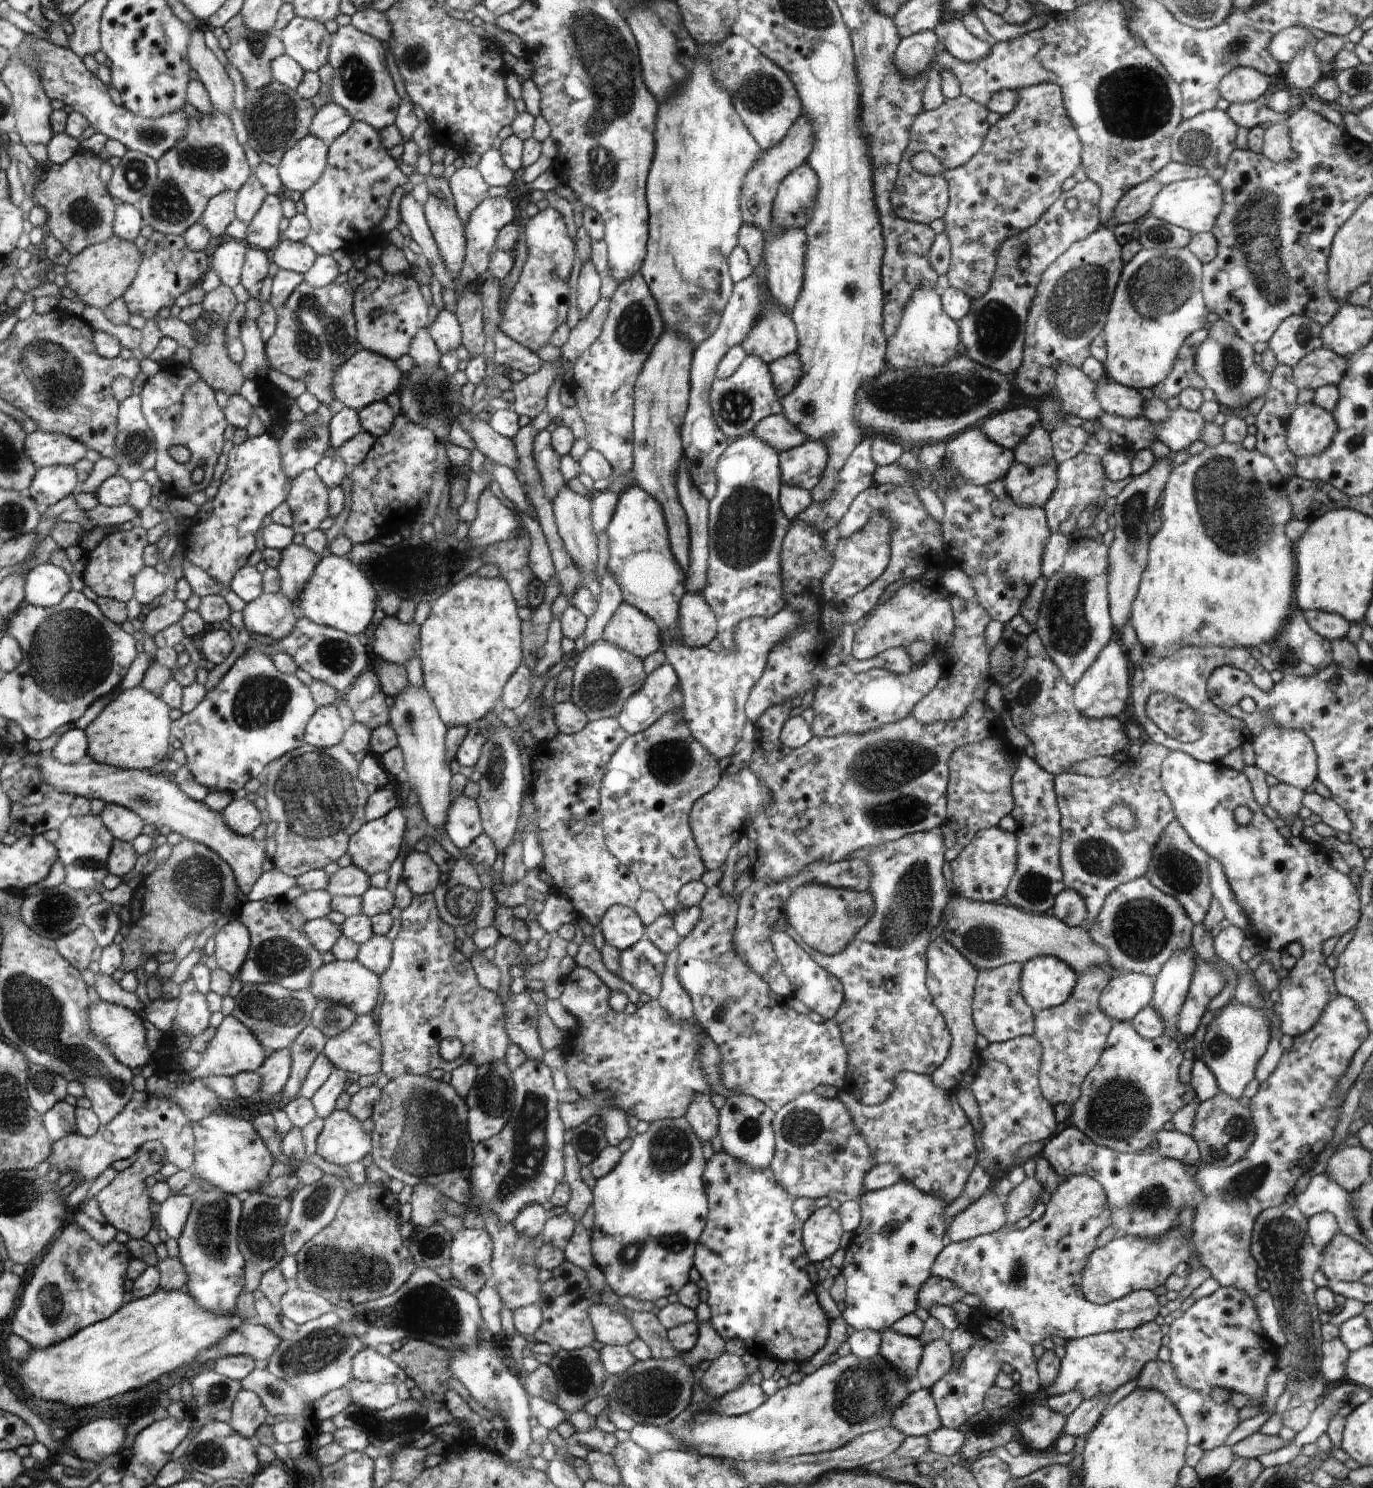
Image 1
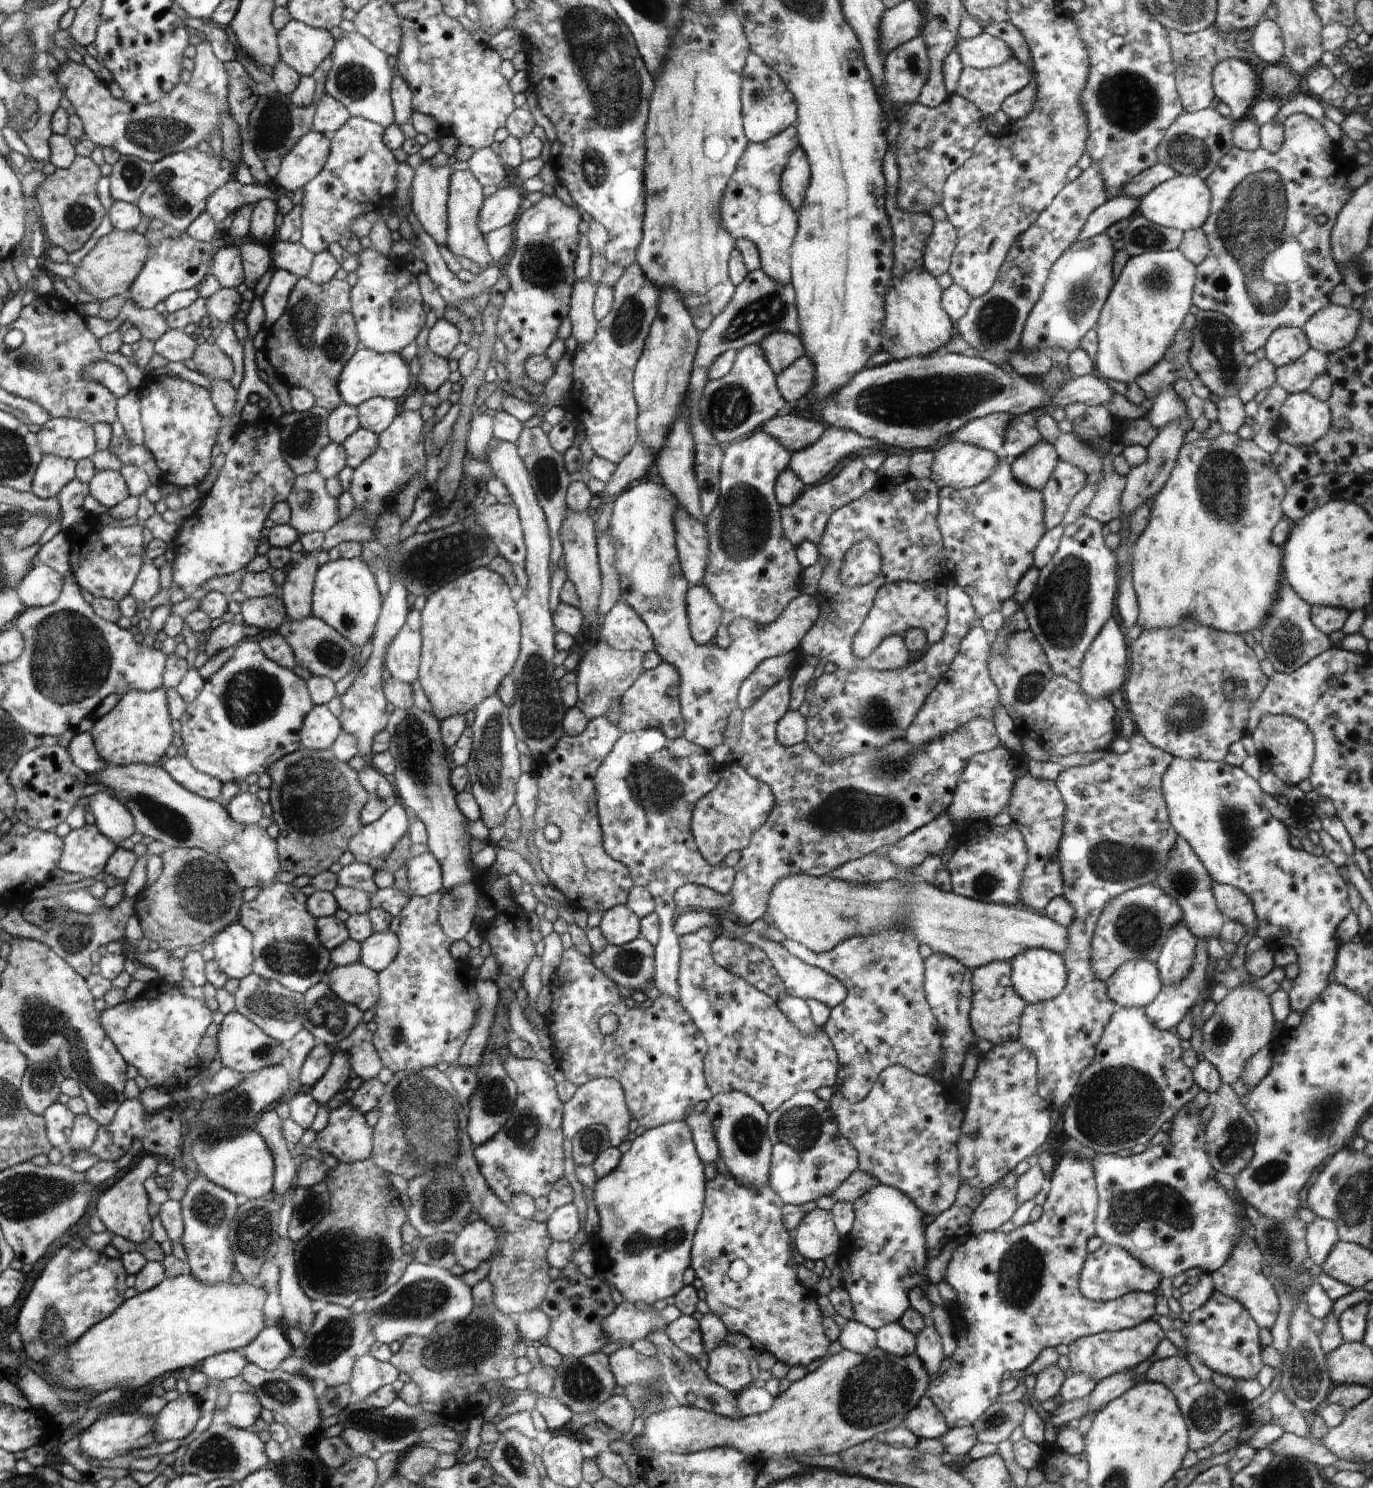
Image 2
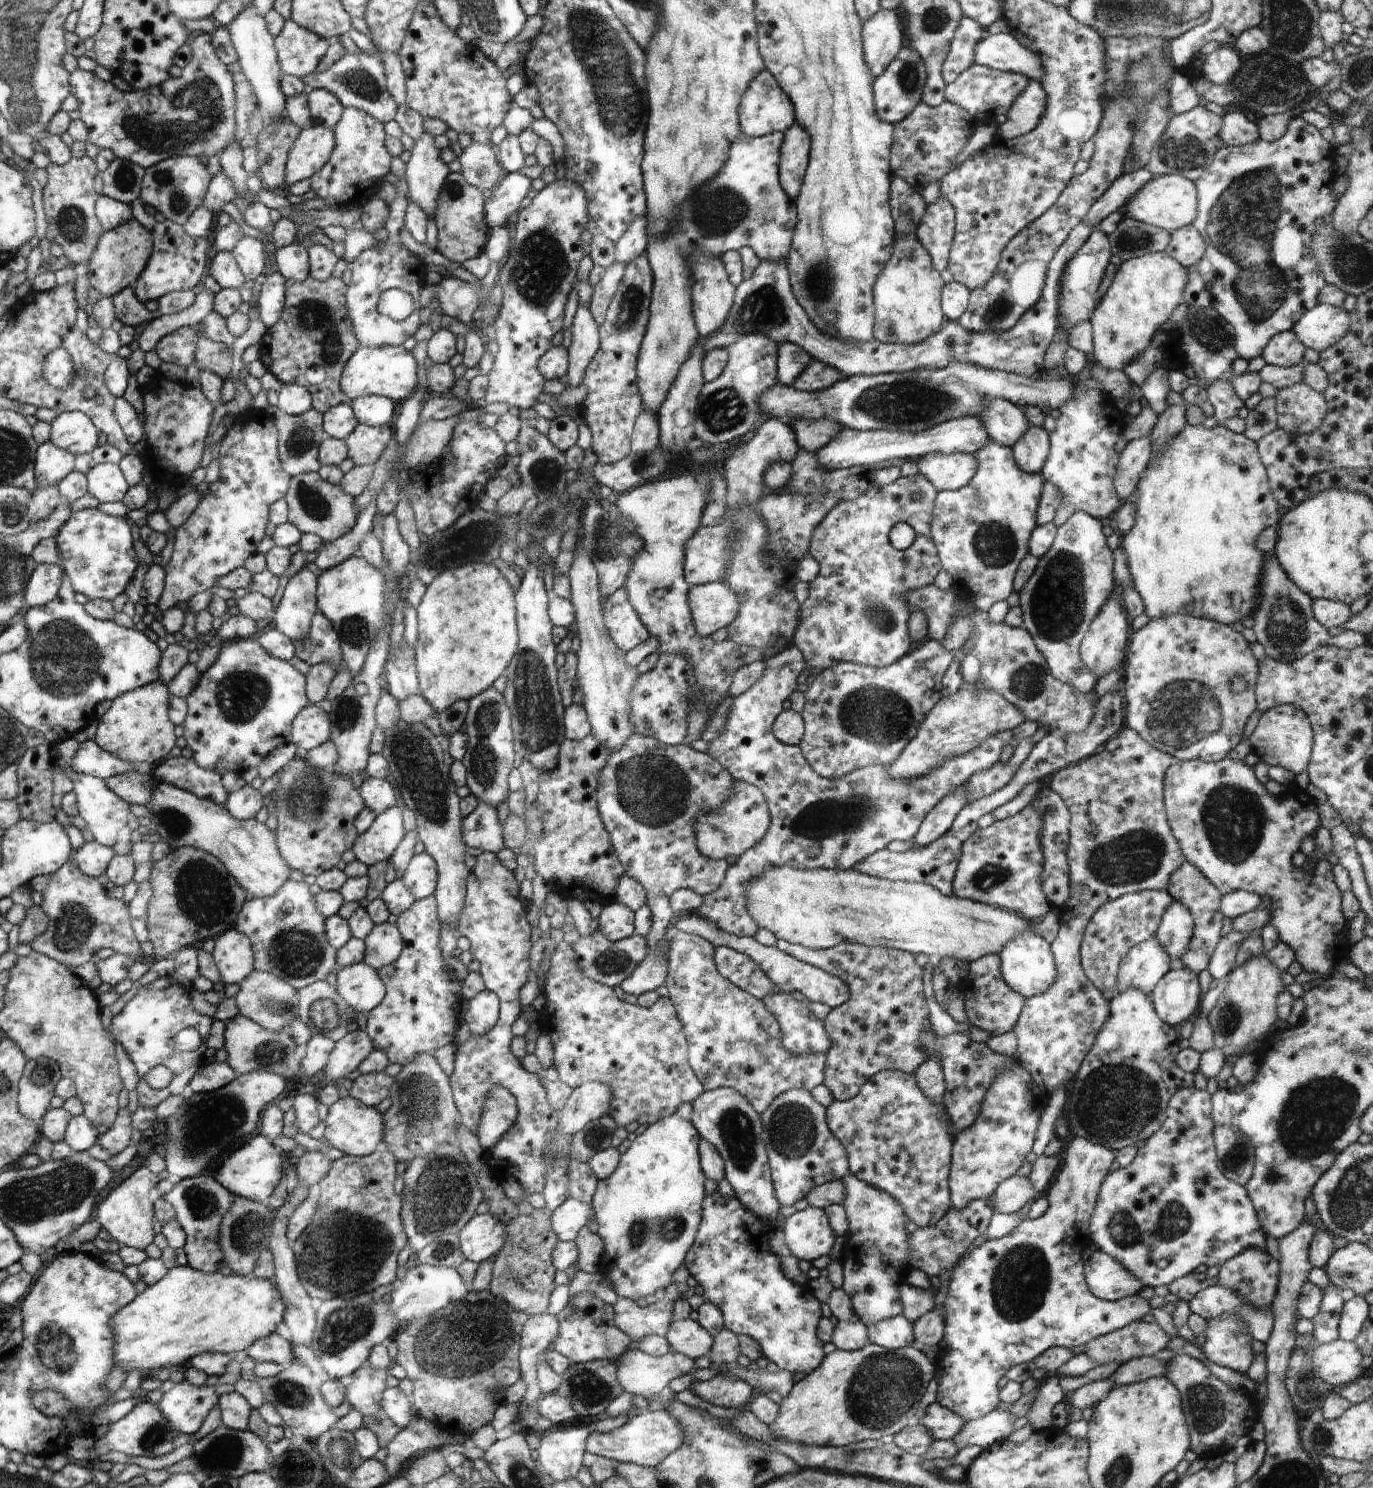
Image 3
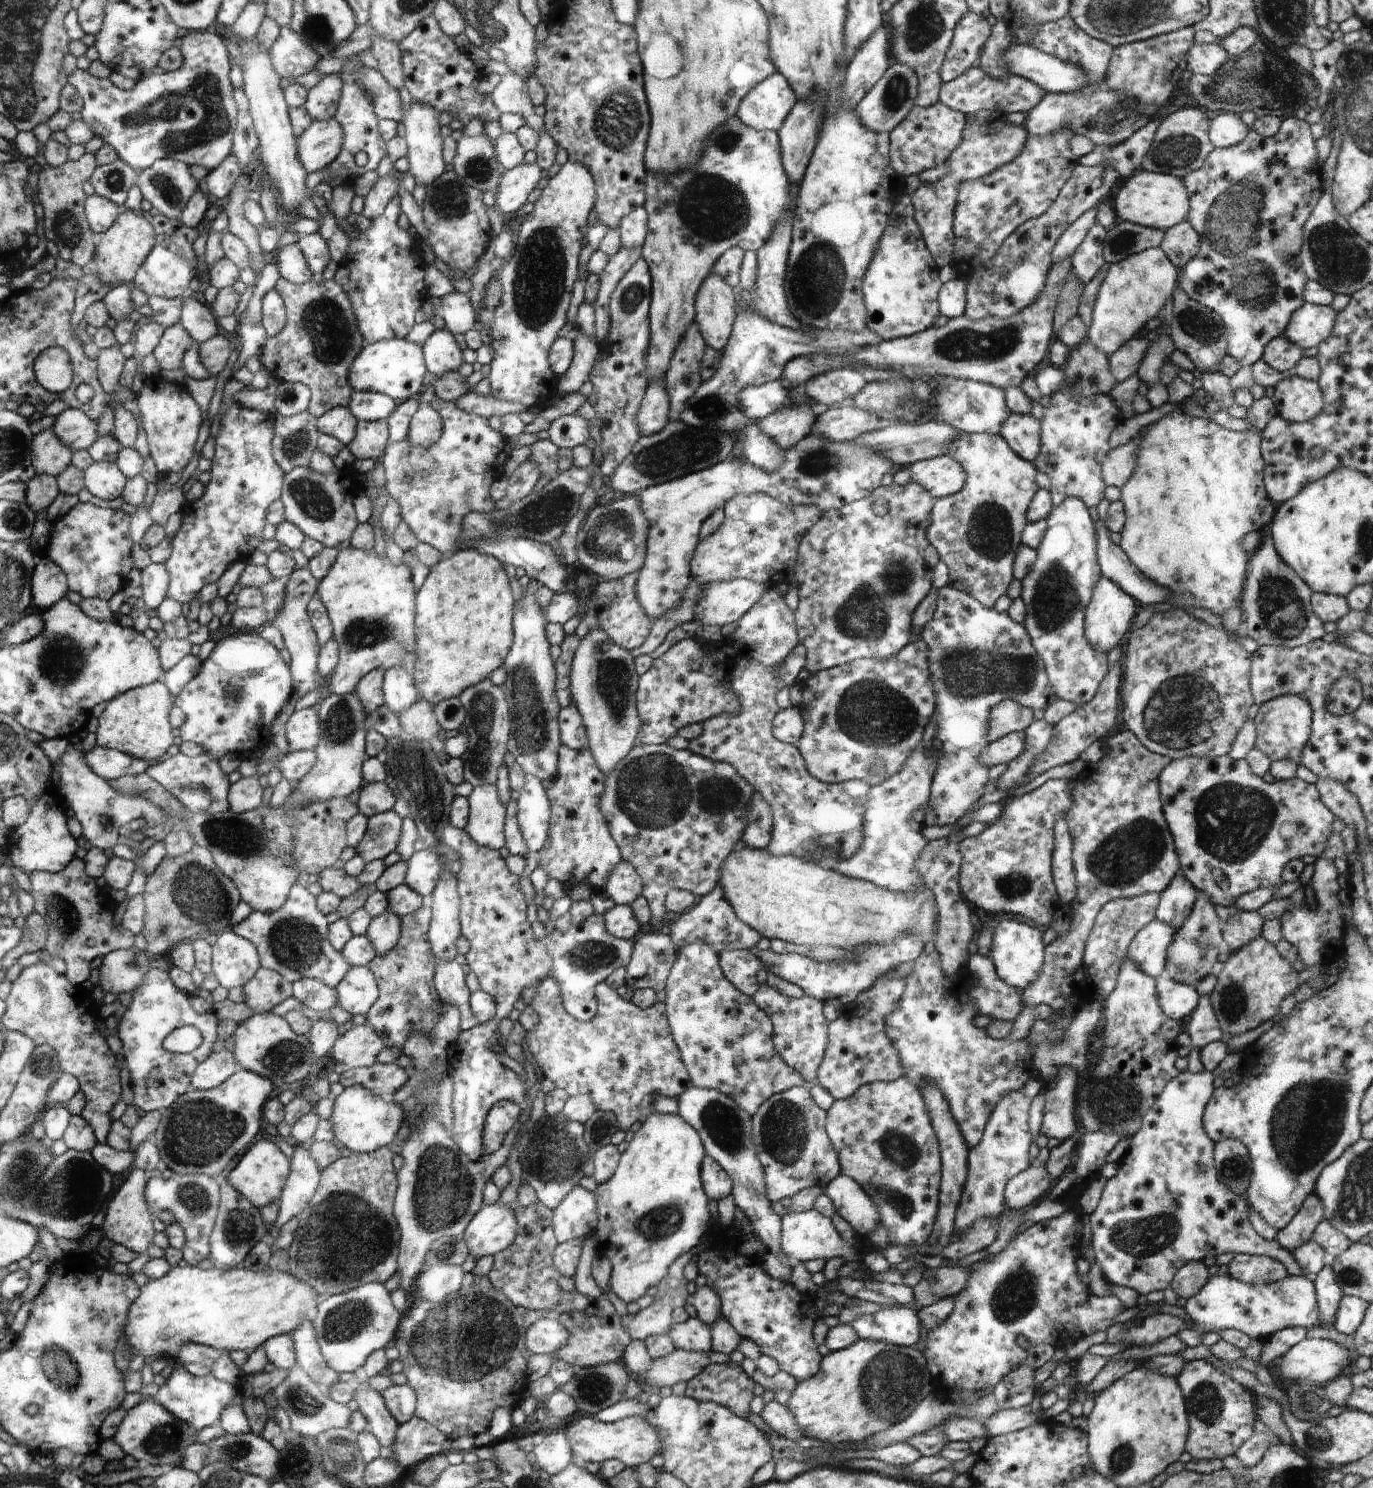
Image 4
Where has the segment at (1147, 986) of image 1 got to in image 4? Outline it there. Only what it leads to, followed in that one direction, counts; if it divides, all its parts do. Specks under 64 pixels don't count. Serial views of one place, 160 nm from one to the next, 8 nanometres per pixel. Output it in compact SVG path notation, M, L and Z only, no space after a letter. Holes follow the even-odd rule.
M1154 919L1130 941L1127 958L1130 959L1138 968L1156 978L1165 971L1167 963L1167 950L1173 939L1175 930L1168 925L1162 924Z

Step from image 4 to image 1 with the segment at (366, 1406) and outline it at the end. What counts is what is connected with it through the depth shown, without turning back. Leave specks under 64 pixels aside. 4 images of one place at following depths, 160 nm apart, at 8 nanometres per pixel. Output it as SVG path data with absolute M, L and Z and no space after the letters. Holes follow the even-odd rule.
M364 1347L351 1362L352 1377L359 1381L392 1383L400 1386L407 1379L406 1373L390 1357L382 1356L373 1347Z

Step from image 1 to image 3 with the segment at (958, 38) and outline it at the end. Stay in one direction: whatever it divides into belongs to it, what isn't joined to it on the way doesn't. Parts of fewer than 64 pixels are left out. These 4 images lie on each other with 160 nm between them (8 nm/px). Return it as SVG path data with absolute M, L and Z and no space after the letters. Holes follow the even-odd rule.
M1011 32L990 33L981 38L975 46L973 63L992 70L1020 73L1040 82L1043 75L1039 58L1022 46Z

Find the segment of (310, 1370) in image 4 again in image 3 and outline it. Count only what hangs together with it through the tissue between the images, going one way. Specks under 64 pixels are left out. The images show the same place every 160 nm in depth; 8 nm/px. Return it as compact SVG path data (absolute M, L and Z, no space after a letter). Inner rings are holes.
M301 1181L294 1188L291 1193L288 1193L285 1203L277 1209L277 1215L275 1220L275 1230L271 1236L269 1251L272 1253L274 1267L274 1286L279 1289L280 1296L283 1297L285 1313L283 1316L283 1321L288 1330L290 1330L290 1340L292 1340L292 1345L303 1344L309 1346L311 1343L313 1332L316 1326L316 1312L314 1308L310 1306L310 1295L306 1294L306 1290L302 1288L300 1284L300 1278L297 1275L297 1270L295 1267L295 1254L292 1250L292 1243L287 1237L287 1224L291 1218L291 1214L296 1210L296 1207L313 1191L312 1188L304 1185Z

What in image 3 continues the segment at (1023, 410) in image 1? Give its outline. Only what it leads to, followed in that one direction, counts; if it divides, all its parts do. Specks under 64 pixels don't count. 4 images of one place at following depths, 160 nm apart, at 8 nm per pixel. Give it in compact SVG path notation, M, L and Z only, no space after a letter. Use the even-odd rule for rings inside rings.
M960 417L930 427L926 431L913 433L857 431L846 427L830 443L816 451L815 455L824 470L835 471L836 469L852 469L855 466L877 467L890 463L919 460L924 455L931 454L972 453L974 455L990 440L990 435L980 417Z

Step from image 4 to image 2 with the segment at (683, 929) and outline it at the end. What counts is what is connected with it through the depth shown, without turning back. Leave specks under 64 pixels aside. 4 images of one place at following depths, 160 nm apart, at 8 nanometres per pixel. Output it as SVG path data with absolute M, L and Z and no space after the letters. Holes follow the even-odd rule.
M791 680L778 681L750 708L744 711L742 732L738 742L730 749L732 762L746 769L752 776L764 781L775 795L775 808L767 822L756 830L751 843L741 850L741 858L733 866L735 884L731 888L733 902L726 912L732 925L744 930L767 912L769 895L782 879L796 875L821 877L847 862L870 855L882 846L892 846L911 832L918 831L944 814L954 802L959 776L971 758L1000 745L992 719L976 717L946 736L936 737L920 746L906 739L896 739L885 750L870 751L845 756L841 759L825 759L812 751L806 742L788 747L777 740L775 726L788 712Z

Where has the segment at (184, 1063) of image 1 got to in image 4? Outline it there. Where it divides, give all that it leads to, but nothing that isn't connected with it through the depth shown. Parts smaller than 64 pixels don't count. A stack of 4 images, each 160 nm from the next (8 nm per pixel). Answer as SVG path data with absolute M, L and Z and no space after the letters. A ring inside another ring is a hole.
M274 1013L256 1014L237 1023L233 1035L228 1041L233 1048L232 1056L238 1067L258 1073L260 1076L280 1078L282 1082L300 1082L308 1076L314 1064L314 1049L309 1035L300 1035L288 1024L288 1021Z

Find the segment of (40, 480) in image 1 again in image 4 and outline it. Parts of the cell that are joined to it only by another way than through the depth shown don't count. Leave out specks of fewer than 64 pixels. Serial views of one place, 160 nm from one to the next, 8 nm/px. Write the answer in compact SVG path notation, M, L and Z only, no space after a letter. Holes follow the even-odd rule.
M53 429L35 435L35 465L40 475L57 477L72 464L74 450L59 439Z

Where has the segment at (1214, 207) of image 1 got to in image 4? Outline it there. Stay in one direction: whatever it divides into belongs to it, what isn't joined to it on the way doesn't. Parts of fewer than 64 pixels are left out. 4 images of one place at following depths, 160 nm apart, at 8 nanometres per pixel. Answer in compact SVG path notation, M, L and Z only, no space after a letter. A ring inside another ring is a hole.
M1138 171L1120 186L1118 194L1111 197L1116 214L1124 221L1137 225L1167 231L1179 222L1186 220L1189 207L1189 194L1182 179L1174 175Z

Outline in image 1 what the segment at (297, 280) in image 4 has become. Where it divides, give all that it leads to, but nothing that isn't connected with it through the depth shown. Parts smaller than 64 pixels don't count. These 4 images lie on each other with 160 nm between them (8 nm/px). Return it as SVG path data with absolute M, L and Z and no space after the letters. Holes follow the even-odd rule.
M282 238L270 253L271 261L279 269L296 271L303 275L314 264L317 254L305 242L291 241Z

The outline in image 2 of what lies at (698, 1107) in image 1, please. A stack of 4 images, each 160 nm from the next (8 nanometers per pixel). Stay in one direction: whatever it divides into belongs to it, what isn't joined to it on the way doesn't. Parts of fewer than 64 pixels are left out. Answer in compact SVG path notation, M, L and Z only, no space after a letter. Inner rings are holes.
M706 1111L693 1112L685 1121L690 1127L698 1156L702 1162L716 1163L716 1159L719 1157L719 1146L715 1139L712 1119L708 1113Z

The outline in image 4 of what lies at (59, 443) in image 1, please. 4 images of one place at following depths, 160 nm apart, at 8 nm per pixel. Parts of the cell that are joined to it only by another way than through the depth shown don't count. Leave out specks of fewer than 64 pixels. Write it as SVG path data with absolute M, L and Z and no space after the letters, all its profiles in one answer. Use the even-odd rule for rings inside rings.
M69 407L56 416L52 429L71 449L88 451L98 439L96 423L92 422L87 413Z

